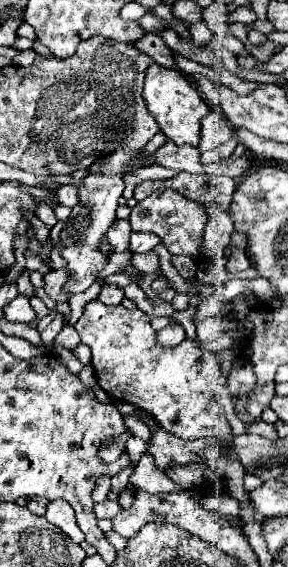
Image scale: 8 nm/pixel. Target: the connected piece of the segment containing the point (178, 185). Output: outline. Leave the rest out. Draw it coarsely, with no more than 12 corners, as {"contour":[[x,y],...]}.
{"contour":[[180,172],[136,186],[140,202],[158,188],[228,210],[236,182],[228,176]]}

